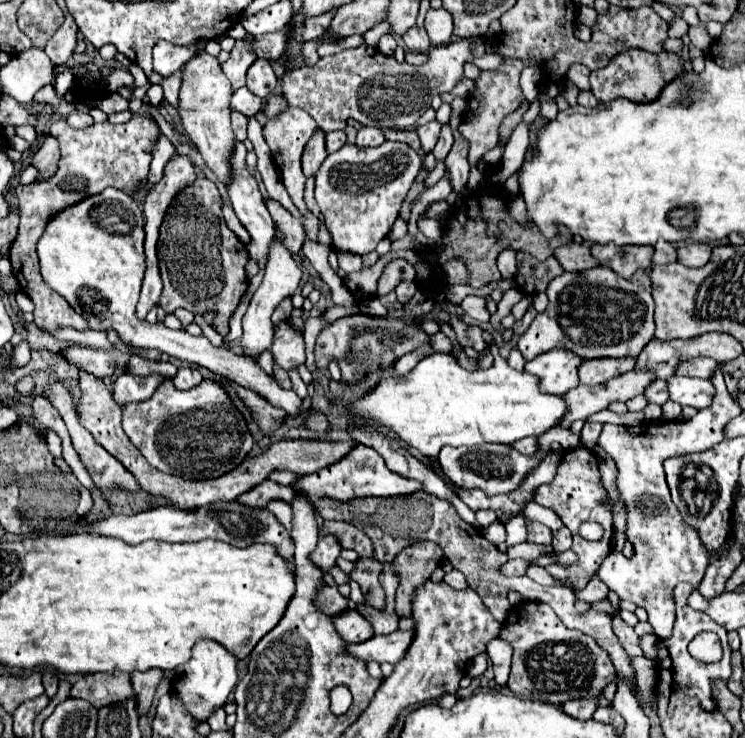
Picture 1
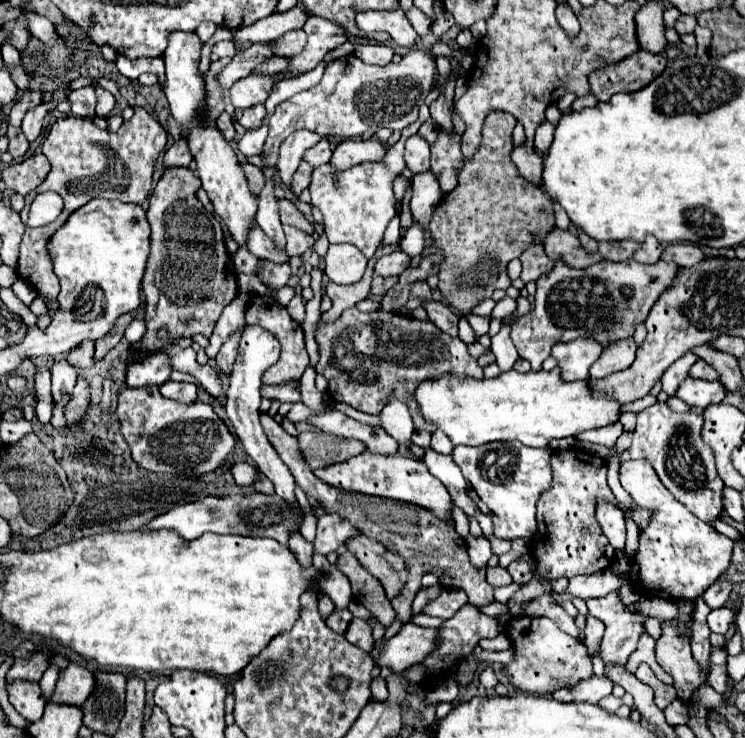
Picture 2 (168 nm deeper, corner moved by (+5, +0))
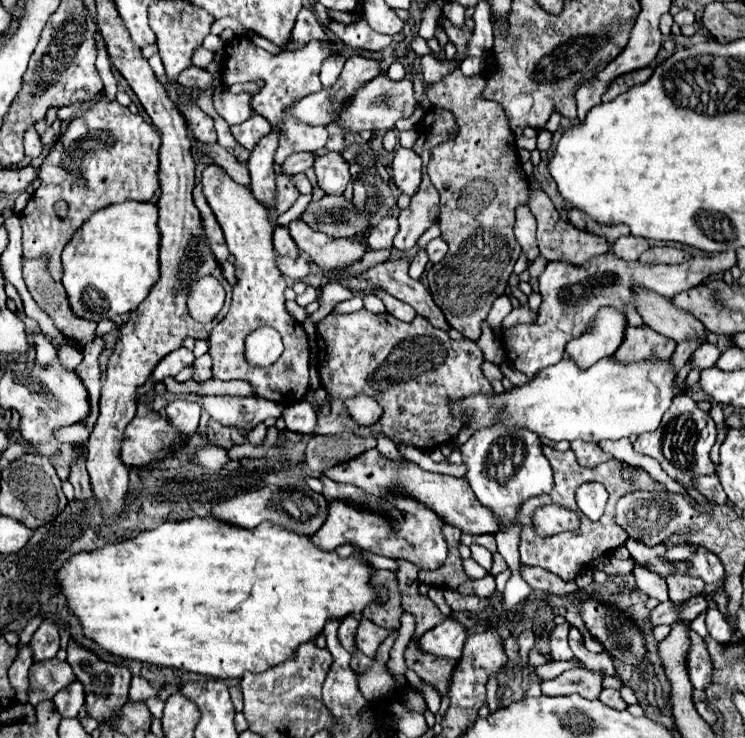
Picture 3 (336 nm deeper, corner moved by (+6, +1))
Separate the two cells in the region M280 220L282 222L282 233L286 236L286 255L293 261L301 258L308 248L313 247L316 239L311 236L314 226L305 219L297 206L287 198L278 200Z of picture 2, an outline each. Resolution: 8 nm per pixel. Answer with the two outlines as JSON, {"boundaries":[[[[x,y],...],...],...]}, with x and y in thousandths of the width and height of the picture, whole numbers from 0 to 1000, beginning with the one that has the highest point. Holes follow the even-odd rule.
{"boundaries":[[[[377,268],[373,271],[374,290],[379,305],[395,306],[400,312],[408,312],[412,318],[417,318],[421,312],[421,306],[409,297],[399,279],[391,271],[385,268]]],[[[379,305],[379,316],[384,320],[384,346],[388,352],[393,354],[393,347],[397,351],[404,350],[405,344],[412,341],[413,336],[420,335],[424,324],[417,318],[412,318],[408,312],[400,312],[395,306]]]]}

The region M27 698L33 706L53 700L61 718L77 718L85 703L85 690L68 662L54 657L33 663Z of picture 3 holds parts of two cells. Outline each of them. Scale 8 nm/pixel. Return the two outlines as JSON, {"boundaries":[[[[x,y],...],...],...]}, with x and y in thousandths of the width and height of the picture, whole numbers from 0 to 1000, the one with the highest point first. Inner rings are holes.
{"boundaries":[[[[72,890],[44,898],[39,911],[36,953],[50,957],[62,949],[71,949],[75,939],[90,932],[99,919],[90,896]]],[[[97,921],[90,932],[81,935],[71,946],[77,966],[82,973],[103,973],[114,953],[114,935],[107,921]]]]}

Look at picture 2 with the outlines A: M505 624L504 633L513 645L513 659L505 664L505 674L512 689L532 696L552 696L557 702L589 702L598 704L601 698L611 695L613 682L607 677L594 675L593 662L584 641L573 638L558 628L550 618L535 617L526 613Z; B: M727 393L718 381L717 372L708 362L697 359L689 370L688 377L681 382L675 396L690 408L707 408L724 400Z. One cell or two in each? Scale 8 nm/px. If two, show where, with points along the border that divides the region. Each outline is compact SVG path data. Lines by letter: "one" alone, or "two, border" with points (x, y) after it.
A: two, border (593, 675), (581, 679), (571, 686), (557, 689), (551, 695)
B: two, border (688, 377), (703, 379), (717, 380)

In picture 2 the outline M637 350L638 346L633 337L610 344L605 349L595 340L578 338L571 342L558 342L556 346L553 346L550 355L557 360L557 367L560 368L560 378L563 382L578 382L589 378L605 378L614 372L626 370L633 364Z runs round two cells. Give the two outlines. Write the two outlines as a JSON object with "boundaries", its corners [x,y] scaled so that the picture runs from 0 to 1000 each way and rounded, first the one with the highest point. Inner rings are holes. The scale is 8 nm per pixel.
{"boundaries":[[[[850,457],[819,466],[809,474],[804,486],[792,496],[789,511],[805,514],[824,507],[824,504],[840,501],[850,493],[855,474],[856,469]]],[[[776,458],[766,463],[749,463],[740,474],[748,488],[756,518],[776,518],[791,514],[792,496],[809,478],[807,465],[795,459]]]]}

